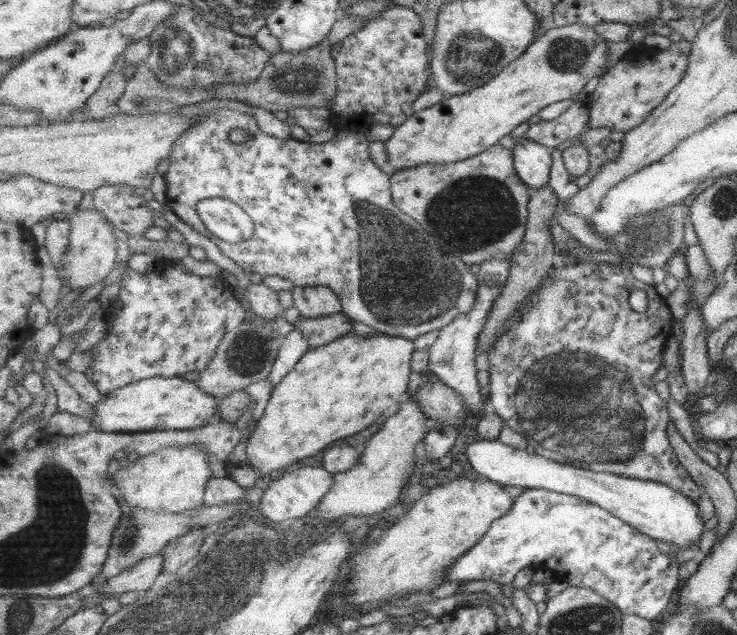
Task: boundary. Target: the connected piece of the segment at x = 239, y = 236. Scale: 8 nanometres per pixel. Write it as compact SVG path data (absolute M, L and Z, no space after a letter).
M225 198L200 201L199 213L206 226L228 242L241 243L255 237L256 223L240 204Z

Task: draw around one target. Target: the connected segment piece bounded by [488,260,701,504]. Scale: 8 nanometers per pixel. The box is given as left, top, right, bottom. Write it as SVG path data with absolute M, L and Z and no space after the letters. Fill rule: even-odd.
M582 261L576 264L568 264L564 267L554 268L547 279L540 285L538 291L534 292L528 300L526 308L521 310L522 318L516 328L505 334L497 343L497 348L489 352L491 362L490 372L490 407L495 409L500 416L506 420L506 425L512 427L520 434L528 446L532 446L544 458L552 459L560 463L568 463L583 469L594 471L608 471L612 474L620 474L628 477L638 477L640 480L664 483L674 490L680 491L685 497L691 498L696 504L700 500L700 489L691 479L688 471L679 463L670 445L666 428L672 422L666 401L657 395L655 391L654 374L662 366L662 350L668 339L674 335L673 317L668 309L665 299L659 296L655 287L638 281L632 275L630 268L626 265L613 265L612 263L597 263L596 261ZM634 290L644 290L648 295L648 308L645 312L632 310L629 304L629 295Z

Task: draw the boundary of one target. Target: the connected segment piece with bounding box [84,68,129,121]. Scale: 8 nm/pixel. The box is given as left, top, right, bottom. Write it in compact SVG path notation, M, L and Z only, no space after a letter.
M121 68L114 69L103 82L98 93L88 102L89 111L84 116L90 120L106 120L119 115L122 110L119 102L127 94L129 79Z

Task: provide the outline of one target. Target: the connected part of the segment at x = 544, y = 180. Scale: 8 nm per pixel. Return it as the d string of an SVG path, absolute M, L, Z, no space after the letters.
M523 136L516 139L515 167L522 180L531 190L543 188L548 183L550 174L550 152L542 146Z

